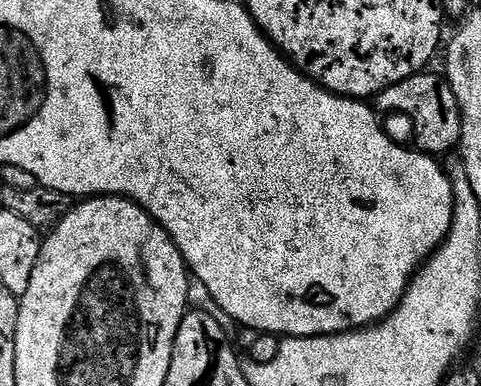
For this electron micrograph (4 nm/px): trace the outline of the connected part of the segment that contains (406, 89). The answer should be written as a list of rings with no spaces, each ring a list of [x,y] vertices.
[[[421,72],[386,88],[375,95],[374,106],[381,115],[401,114],[412,121],[412,134],[416,137],[415,149],[421,154],[441,156],[457,149],[462,136],[462,120],[458,100],[450,88],[447,77]]]

